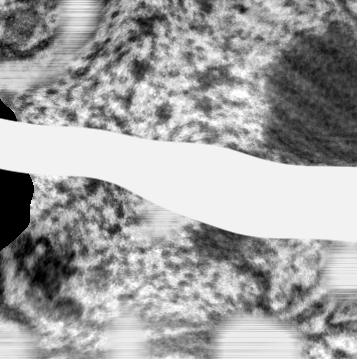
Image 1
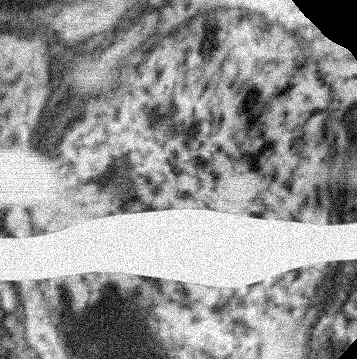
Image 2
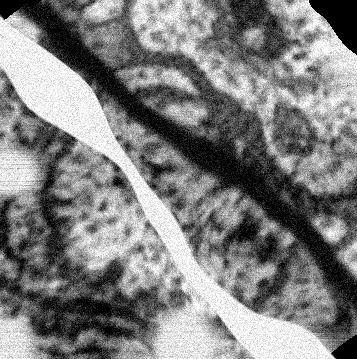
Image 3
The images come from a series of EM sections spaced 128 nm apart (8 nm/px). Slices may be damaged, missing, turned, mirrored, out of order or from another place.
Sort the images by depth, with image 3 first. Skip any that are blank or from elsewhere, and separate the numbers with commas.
3, 2, 1

